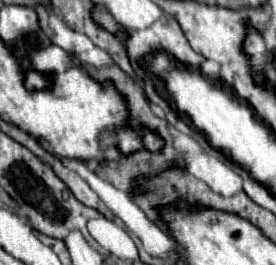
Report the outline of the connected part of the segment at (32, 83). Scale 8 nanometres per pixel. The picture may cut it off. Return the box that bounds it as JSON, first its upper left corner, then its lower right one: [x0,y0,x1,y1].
[26,71,48,89]

